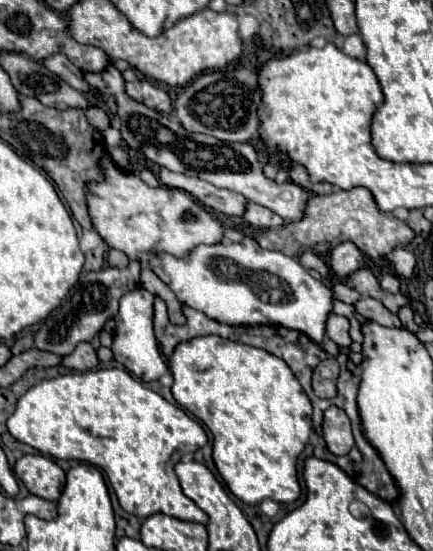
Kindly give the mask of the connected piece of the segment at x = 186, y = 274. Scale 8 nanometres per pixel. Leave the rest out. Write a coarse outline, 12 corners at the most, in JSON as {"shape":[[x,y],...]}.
{"shape":[[253,238],[153,254],[177,298],[231,326],[325,336],[331,288]]}

